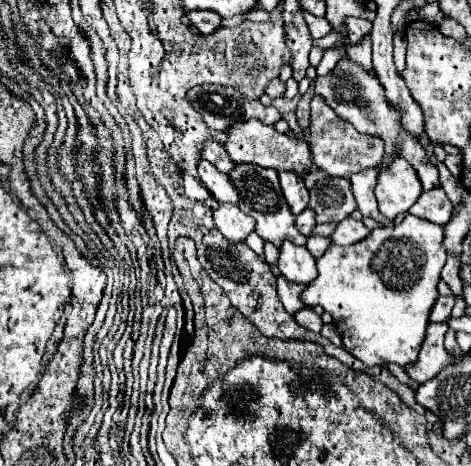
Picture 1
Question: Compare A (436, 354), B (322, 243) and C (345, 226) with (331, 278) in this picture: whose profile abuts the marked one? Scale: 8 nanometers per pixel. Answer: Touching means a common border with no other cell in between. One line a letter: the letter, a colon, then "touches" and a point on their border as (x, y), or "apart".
A: touches (420, 347)
B: touches (325, 252)
C: touches (352, 243)

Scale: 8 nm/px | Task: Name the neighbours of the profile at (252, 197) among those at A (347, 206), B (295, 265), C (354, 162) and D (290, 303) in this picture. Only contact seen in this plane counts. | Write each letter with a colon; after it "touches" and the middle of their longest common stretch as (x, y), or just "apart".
A: apart
B: touches (292, 242)
C: apart
D: apart

